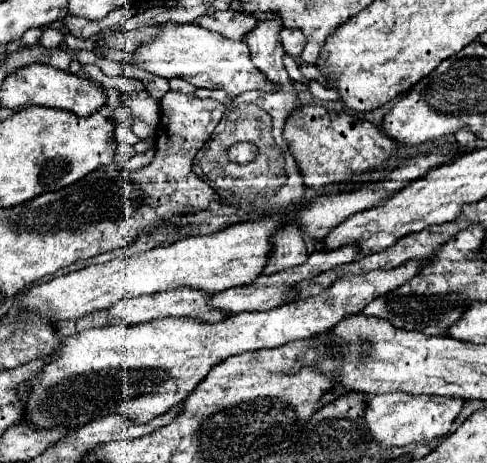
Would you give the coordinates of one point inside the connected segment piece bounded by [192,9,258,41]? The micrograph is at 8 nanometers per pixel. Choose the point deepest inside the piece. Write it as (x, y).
(231, 24)

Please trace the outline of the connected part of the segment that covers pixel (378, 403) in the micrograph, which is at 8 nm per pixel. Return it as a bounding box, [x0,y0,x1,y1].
[366,395,462,447]

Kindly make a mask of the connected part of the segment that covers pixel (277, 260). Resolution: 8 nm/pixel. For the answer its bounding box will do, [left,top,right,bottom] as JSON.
[264,225,308,275]

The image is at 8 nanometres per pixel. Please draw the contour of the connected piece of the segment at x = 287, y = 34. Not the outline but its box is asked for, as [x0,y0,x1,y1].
[282,27,306,62]

